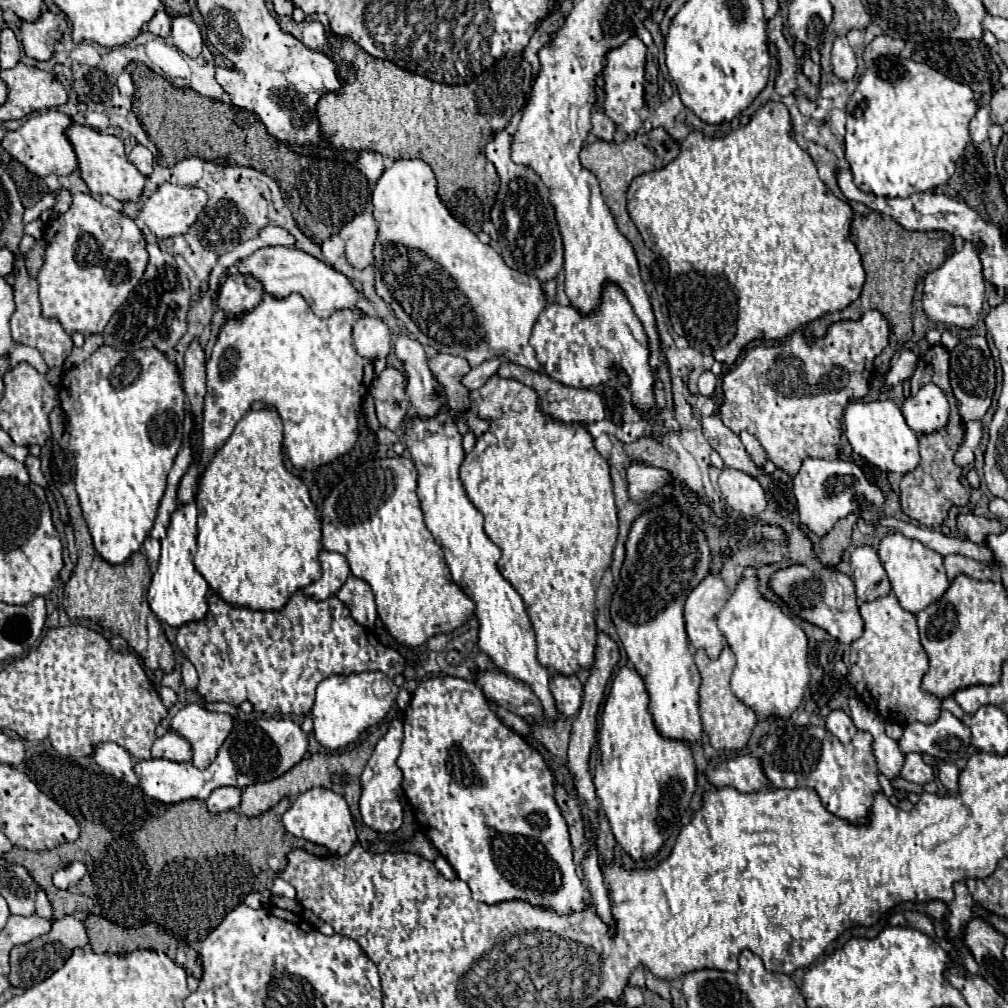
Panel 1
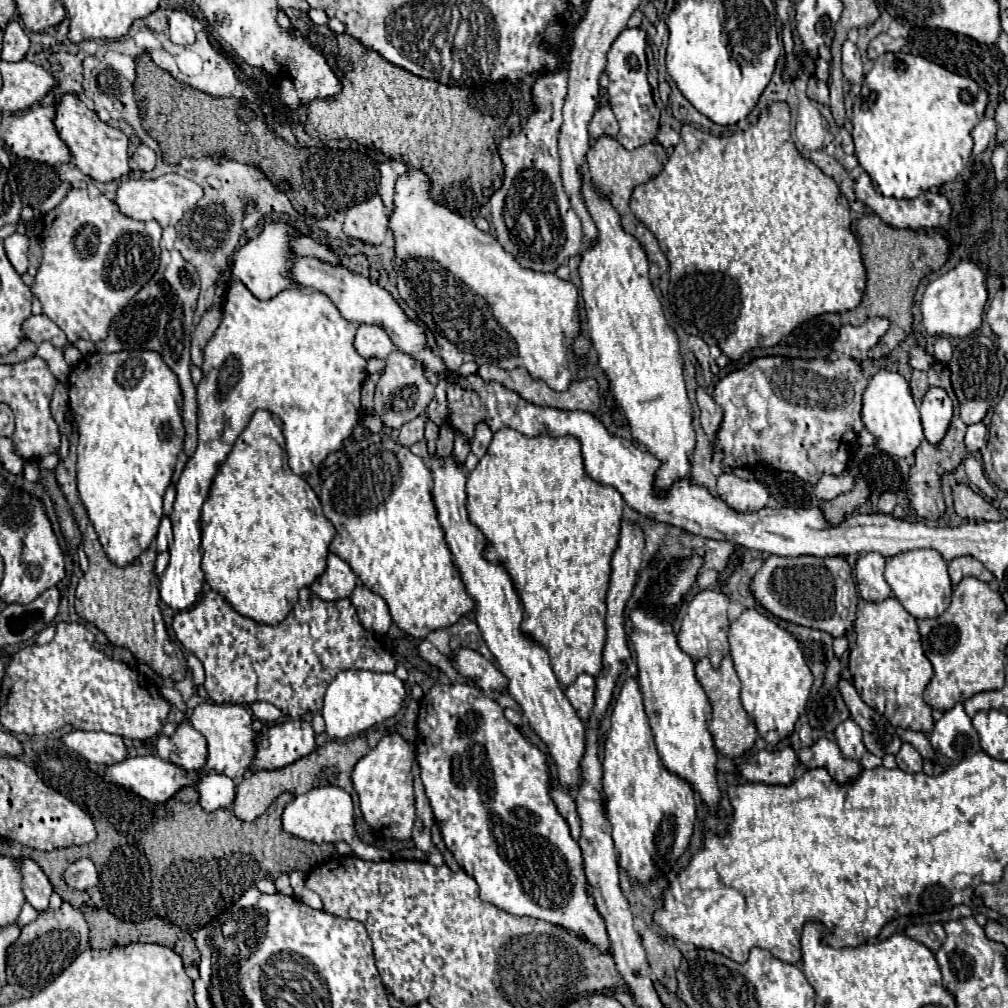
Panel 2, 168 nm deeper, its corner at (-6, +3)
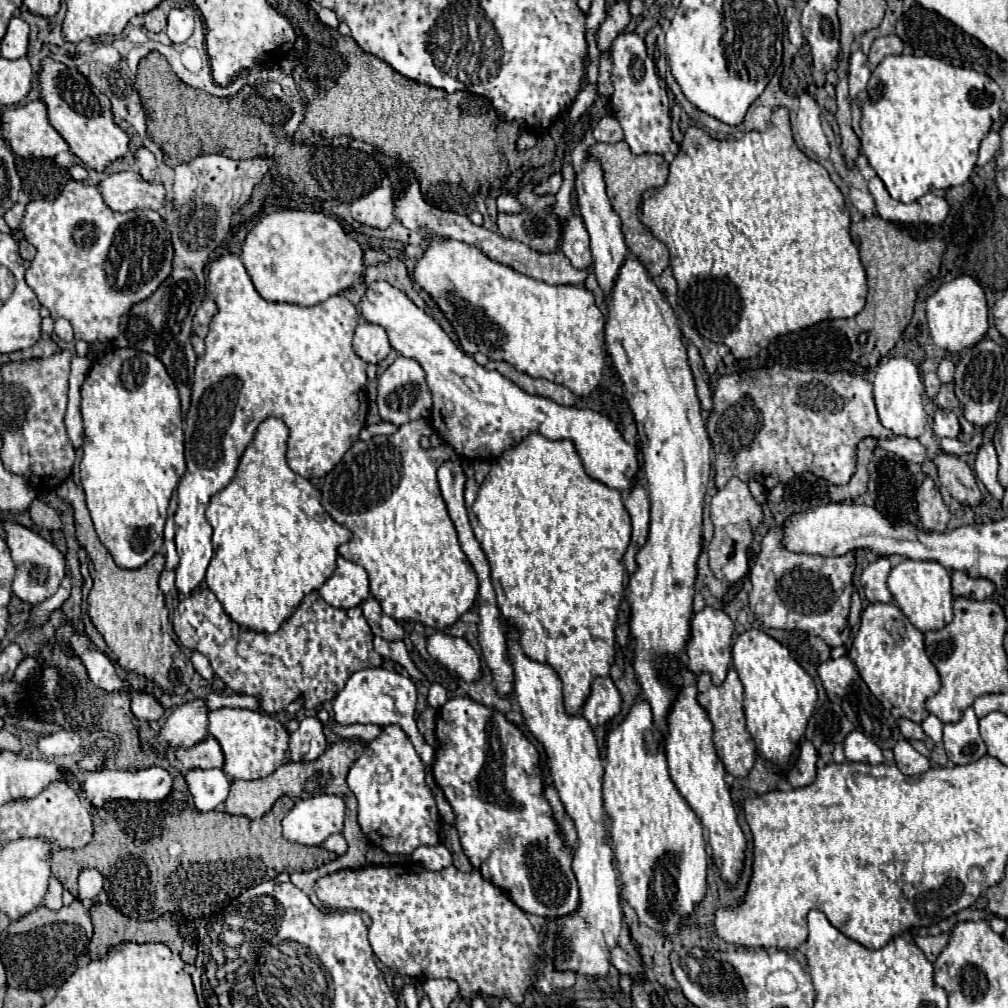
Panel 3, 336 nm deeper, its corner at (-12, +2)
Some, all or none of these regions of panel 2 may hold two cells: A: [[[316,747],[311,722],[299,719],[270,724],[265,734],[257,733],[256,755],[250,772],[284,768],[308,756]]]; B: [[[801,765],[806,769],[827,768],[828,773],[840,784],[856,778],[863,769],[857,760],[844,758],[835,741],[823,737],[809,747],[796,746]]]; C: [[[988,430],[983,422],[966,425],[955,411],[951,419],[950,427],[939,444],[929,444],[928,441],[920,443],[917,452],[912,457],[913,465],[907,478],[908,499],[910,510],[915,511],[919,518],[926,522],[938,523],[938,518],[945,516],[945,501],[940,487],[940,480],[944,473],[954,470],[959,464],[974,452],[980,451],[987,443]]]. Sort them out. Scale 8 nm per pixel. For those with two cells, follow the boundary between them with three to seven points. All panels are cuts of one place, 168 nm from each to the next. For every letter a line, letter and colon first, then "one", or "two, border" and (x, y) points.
A: one
B: one
C: two, border (967, 425), (964, 444), (968, 453)

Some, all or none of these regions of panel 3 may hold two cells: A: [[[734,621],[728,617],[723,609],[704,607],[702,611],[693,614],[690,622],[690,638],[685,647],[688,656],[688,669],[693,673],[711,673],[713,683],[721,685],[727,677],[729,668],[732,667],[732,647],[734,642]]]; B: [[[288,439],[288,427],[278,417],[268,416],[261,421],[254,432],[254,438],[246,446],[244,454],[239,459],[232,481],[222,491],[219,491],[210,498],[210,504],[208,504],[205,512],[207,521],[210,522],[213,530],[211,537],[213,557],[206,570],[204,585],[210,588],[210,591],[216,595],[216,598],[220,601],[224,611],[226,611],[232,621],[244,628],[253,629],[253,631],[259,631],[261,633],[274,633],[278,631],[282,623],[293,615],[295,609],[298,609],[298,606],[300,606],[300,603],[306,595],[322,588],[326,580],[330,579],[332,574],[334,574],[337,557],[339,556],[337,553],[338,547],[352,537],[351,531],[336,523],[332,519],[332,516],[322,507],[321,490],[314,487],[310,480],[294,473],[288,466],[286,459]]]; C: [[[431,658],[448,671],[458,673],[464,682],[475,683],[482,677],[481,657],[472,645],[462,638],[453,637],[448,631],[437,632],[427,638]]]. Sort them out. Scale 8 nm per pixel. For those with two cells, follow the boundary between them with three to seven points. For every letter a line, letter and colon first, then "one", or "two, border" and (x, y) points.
A: one
B: one
C: one

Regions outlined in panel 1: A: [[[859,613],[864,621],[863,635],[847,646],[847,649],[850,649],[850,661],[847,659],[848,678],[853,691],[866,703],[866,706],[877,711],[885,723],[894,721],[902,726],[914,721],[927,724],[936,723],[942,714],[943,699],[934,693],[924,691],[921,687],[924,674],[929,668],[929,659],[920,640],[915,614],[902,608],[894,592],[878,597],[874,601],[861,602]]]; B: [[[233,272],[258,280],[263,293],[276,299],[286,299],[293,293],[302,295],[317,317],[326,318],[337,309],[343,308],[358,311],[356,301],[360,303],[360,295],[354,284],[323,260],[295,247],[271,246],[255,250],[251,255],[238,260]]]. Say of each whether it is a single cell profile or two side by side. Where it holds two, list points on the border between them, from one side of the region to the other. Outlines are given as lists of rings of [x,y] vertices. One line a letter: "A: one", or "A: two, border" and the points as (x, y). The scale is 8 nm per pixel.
A: one
B: one

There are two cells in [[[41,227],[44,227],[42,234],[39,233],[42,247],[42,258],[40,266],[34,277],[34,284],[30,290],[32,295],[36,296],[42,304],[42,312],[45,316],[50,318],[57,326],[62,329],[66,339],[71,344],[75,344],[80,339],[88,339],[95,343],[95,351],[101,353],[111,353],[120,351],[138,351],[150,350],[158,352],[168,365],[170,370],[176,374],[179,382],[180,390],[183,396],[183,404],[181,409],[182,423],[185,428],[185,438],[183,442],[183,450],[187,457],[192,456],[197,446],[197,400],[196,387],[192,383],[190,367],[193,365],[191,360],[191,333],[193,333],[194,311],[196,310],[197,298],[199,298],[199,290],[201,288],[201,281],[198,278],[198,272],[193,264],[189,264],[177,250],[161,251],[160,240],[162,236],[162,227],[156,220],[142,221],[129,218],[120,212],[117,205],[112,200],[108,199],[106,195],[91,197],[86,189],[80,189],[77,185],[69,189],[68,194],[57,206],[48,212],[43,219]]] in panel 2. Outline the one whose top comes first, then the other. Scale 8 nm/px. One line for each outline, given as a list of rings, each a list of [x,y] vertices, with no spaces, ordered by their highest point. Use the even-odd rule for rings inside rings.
[[[77,185],[71,187],[66,197],[63,198],[51,212],[46,214],[41,227],[44,227],[42,234],[39,233],[42,247],[42,258],[40,266],[38,267],[36,274],[33,276],[34,284],[32,284],[32,287],[30,288],[32,295],[40,300],[44,315],[50,318],[50,320],[62,329],[62,332],[66,335],[66,339],[71,344],[75,344],[75,342],[80,339],[88,339],[94,343],[100,342],[100,340],[105,340],[108,328],[110,327],[110,323],[112,319],[114,319],[114,316],[116,316],[116,314],[118,314],[118,312],[120,312],[120,310],[124,308],[124,306],[126,306],[138,292],[140,292],[141,288],[143,288],[144,285],[151,280],[152,276],[154,276],[154,273],[158,271],[161,255],[160,240],[163,231],[162,227],[156,220],[142,221],[129,218],[128,216],[125,216],[125,214],[122,214],[115,202],[108,199],[106,195],[103,194],[91,197],[86,189],[80,189]]]
[[[177,250],[161,251],[158,271],[140,292],[114,316],[105,340],[95,343],[95,351],[111,353],[120,351],[150,350],[158,352],[176,374],[183,396],[181,409],[182,423],[185,428],[183,450],[187,457],[192,456],[197,446],[197,400],[196,387],[192,383],[190,367],[191,333],[193,333],[194,311],[201,281],[193,264],[189,264]]]

